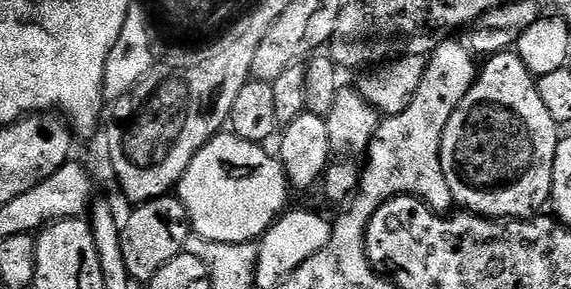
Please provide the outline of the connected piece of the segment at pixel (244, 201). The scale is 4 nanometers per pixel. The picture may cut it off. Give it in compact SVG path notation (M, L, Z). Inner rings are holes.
M232 132L219 133L206 146L199 148L195 160L187 164L187 172L183 172L175 187L176 197L181 199L194 235L207 241L252 243L285 213L290 205L291 187L280 161L274 155L272 158L265 149L264 145L243 140Z

